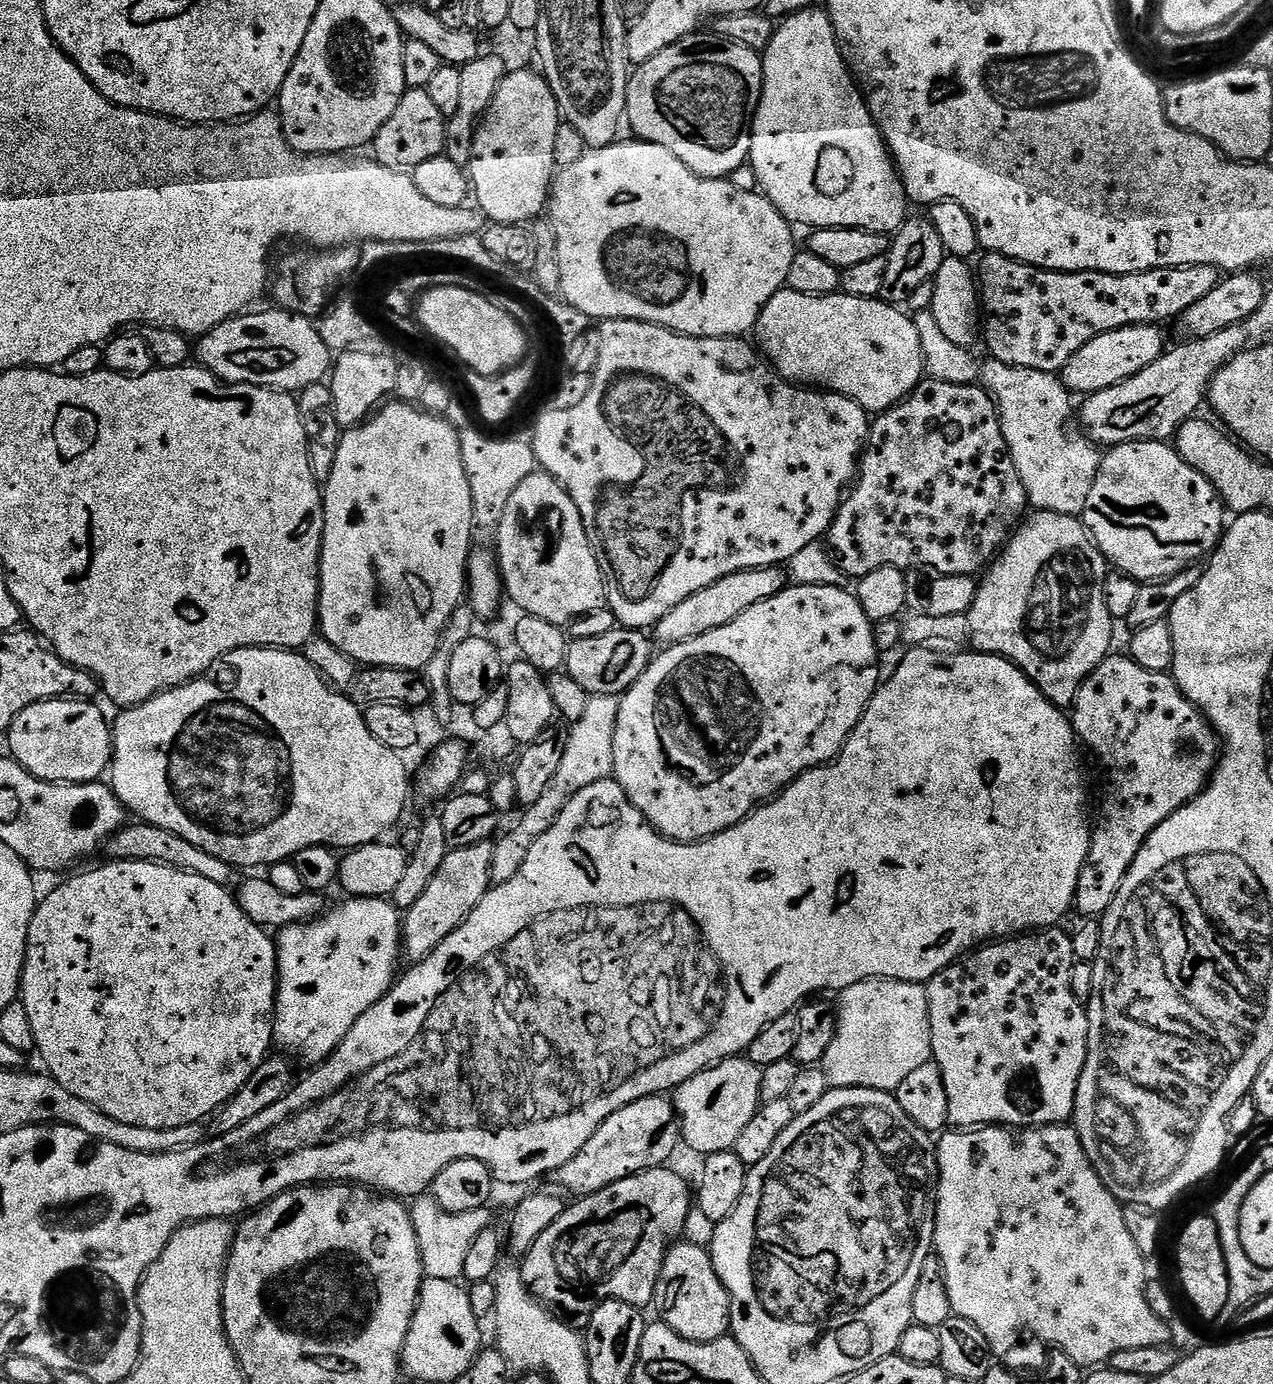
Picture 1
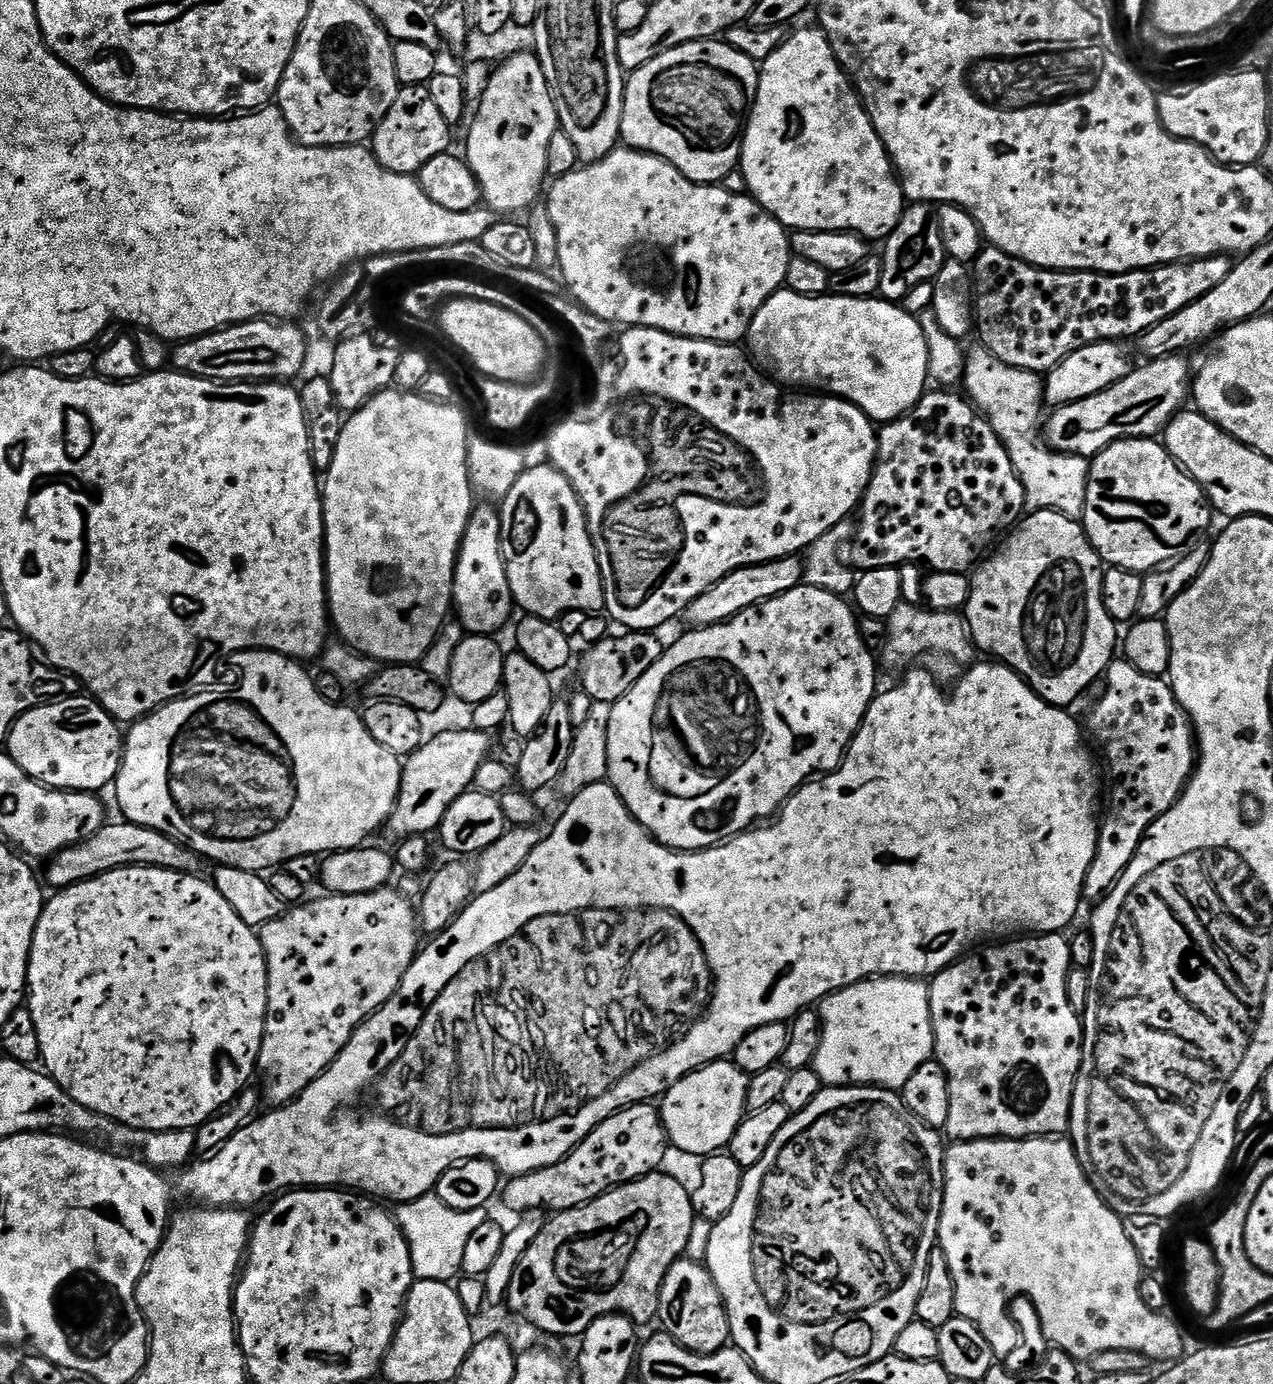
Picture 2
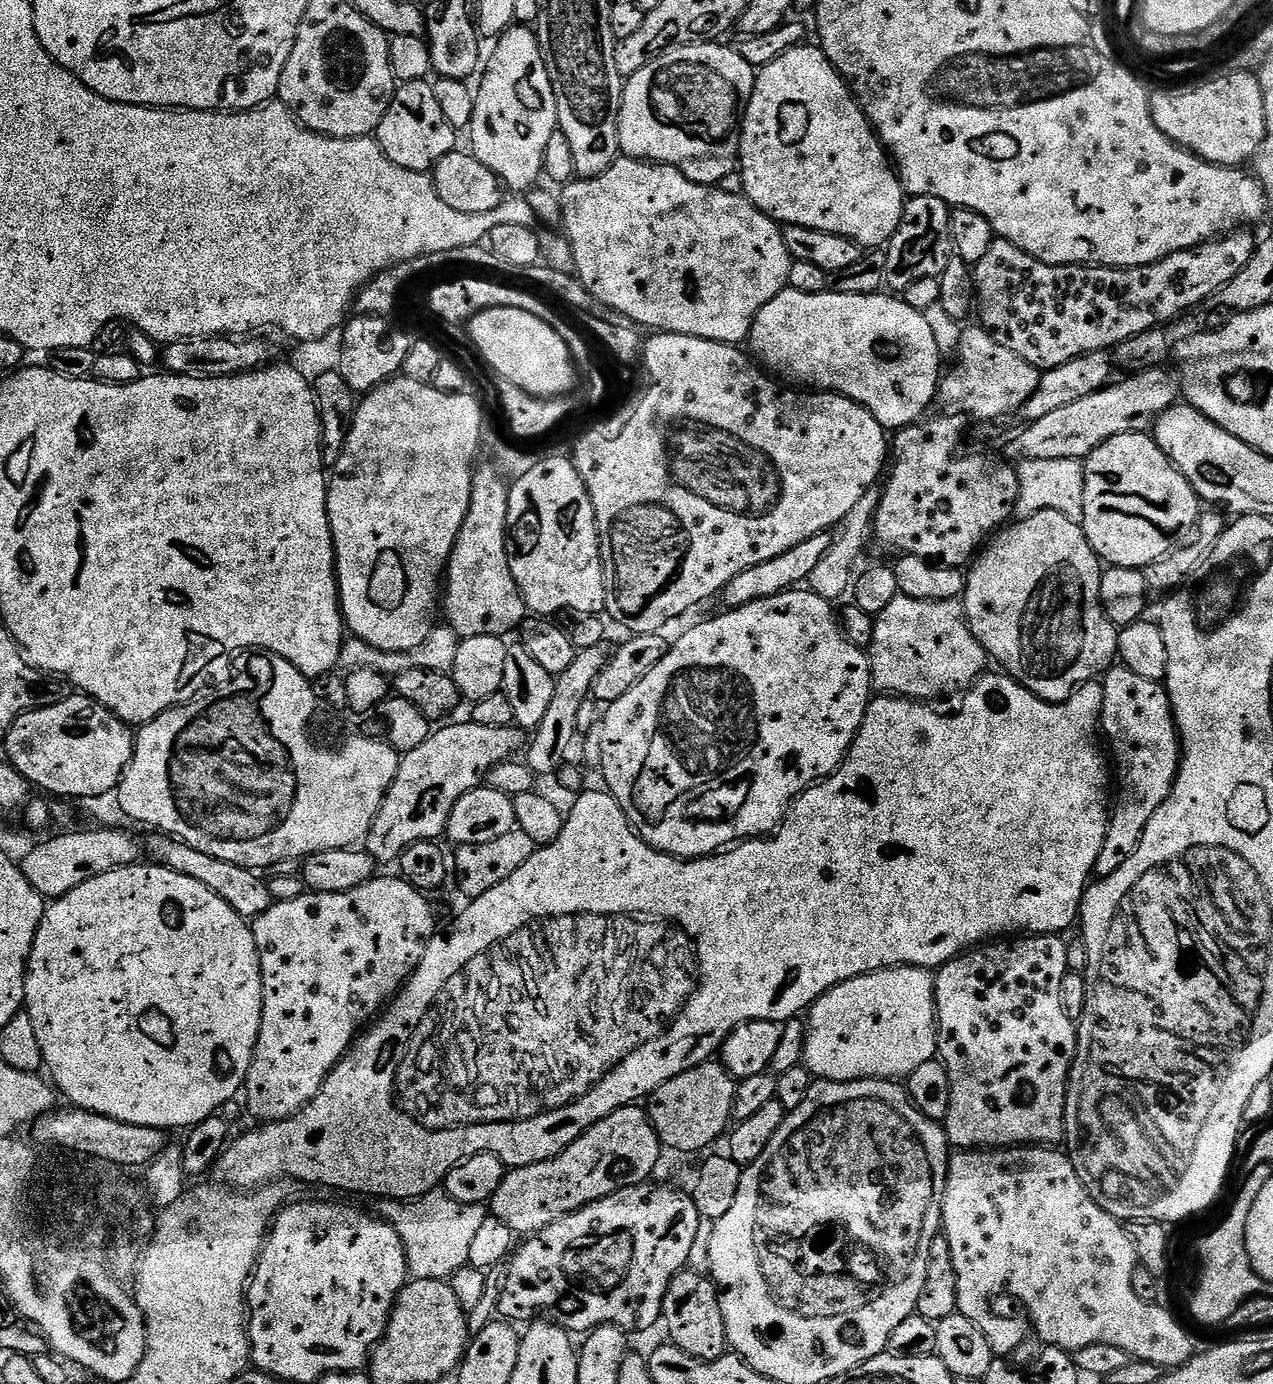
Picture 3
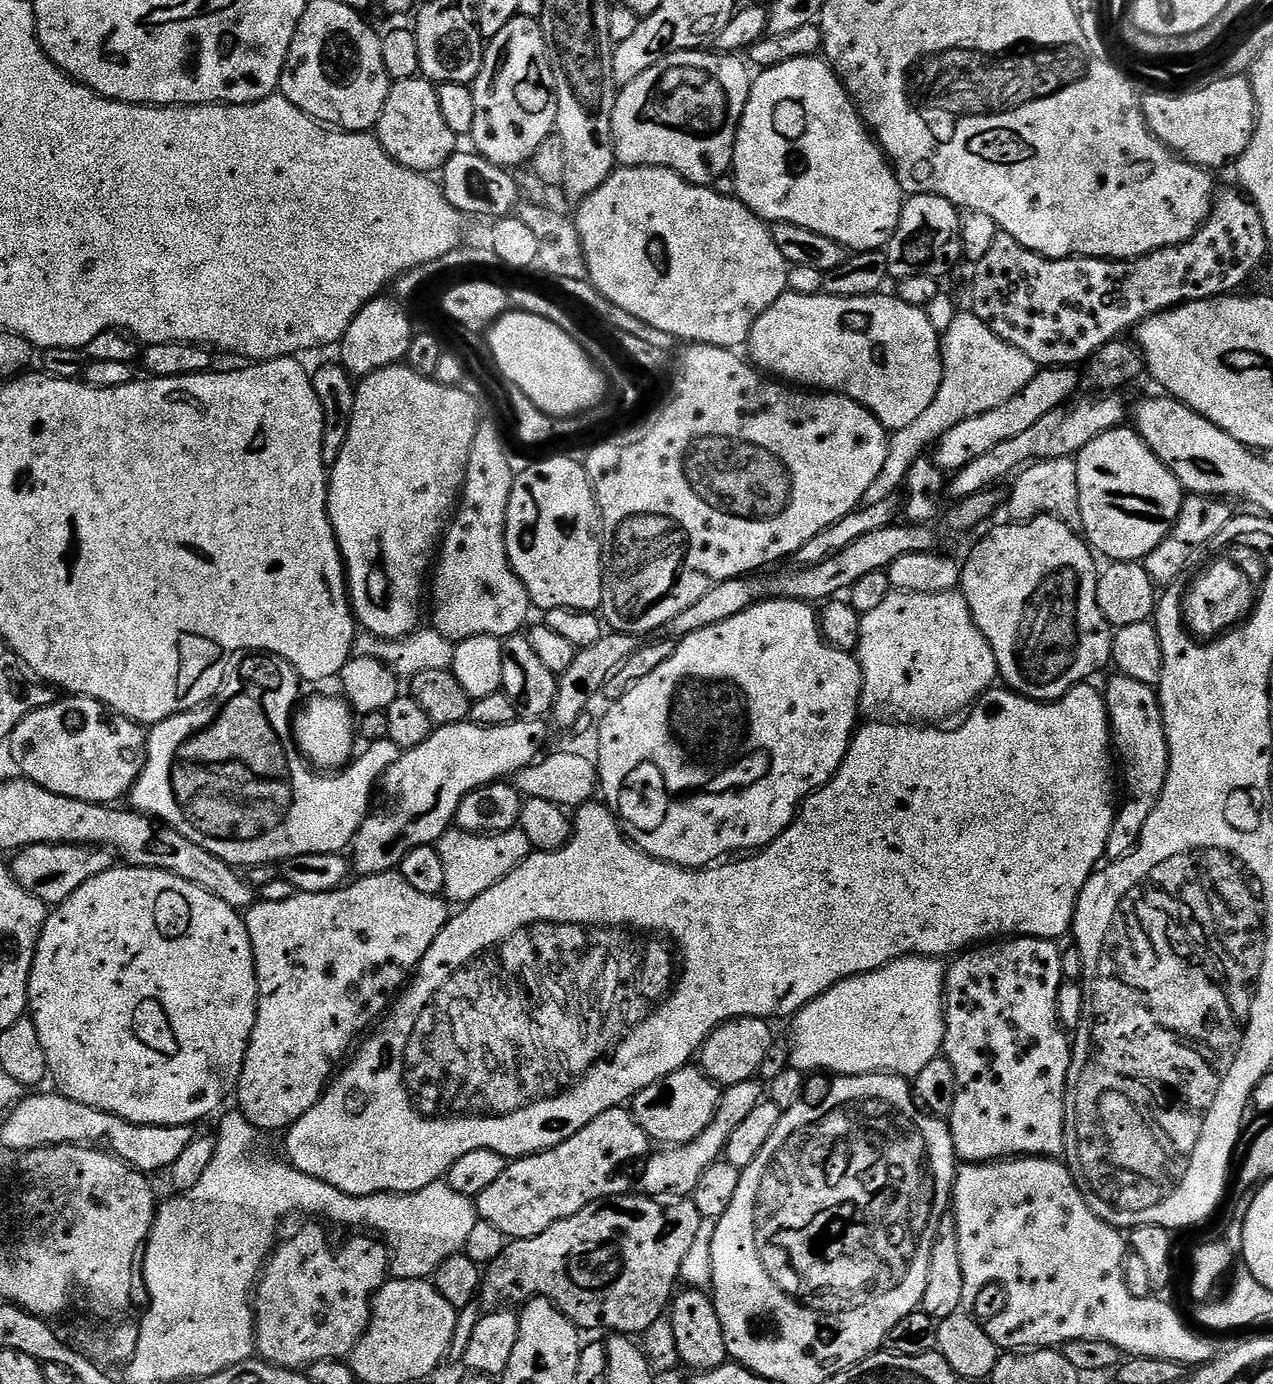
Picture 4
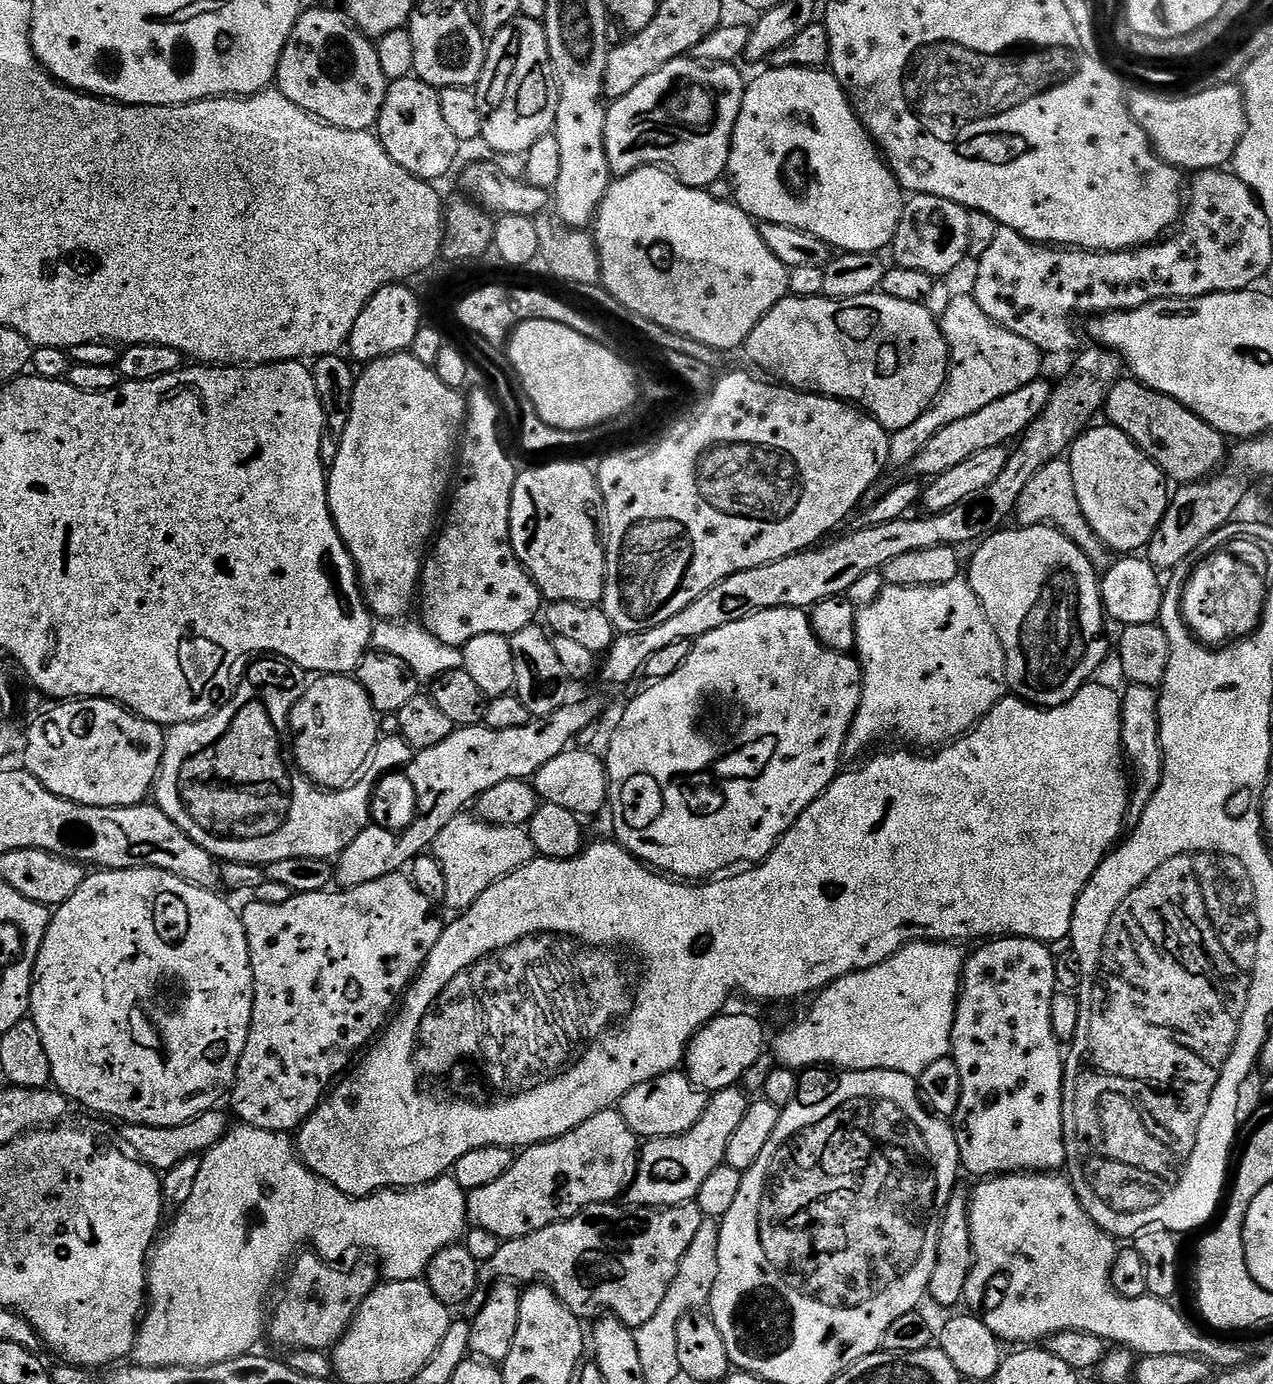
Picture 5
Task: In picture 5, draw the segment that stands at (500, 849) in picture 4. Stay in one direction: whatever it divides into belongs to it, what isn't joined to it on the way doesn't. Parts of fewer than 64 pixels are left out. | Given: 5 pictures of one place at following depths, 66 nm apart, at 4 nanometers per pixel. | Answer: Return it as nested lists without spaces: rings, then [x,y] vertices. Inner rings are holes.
[[[455,816],[440,831],[434,845],[436,861],[442,866],[442,874],[446,874],[446,898],[443,903],[455,910],[468,908],[491,884],[497,884],[501,878],[517,872],[538,856],[532,839],[523,827],[497,828],[469,816]]]

